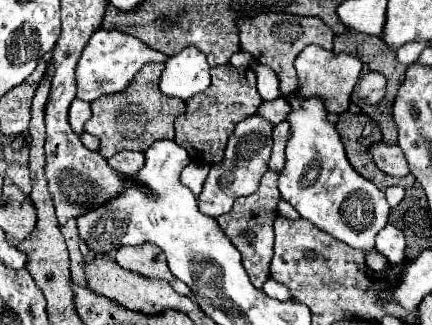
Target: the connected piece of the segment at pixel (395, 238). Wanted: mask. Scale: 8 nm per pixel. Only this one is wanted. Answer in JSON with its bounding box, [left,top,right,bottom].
[376,224,406,266]

